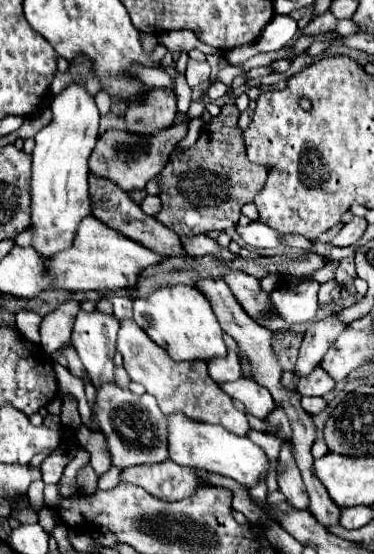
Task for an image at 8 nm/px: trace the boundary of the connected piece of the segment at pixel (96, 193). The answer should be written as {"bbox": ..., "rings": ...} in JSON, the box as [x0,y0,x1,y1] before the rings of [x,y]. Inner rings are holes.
{"bbox":[89,173,185,257],"rings":[[[91,173],[89,175],[89,197],[91,197],[93,217],[103,221],[105,225],[113,227],[115,231],[121,231],[125,237],[145,245],[147,249],[151,249],[151,251],[155,251],[163,257],[185,255],[185,251],[179,243],[179,235],[173,233],[171,229],[165,229],[165,225],[161,225],[155,217],[145,215],[141,211],[141,207],[137,203],[133,203],[131,197],[123,189],[117,189],[117,185],[113,185],[113,181],[105,181],[105,177],[97,177],[97,175]]]}

